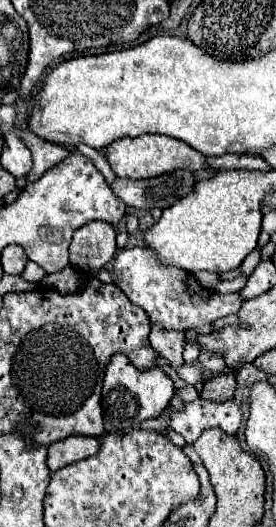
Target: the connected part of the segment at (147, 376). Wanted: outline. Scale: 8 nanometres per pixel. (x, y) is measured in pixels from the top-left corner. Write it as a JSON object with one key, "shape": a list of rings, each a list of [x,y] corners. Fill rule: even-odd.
{"shape":[[[115,354],[107,366],[103,382],[101,406],[105,424],[115,432],[127,432],[131,428],[137,428],[145,420],[159,418],[163,410],[169,406],[173,394],[175,394],[173,380],[163,370],[155,366],[151,370],[141,372],[123,354]]]}

